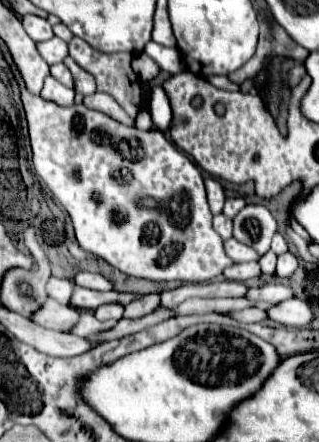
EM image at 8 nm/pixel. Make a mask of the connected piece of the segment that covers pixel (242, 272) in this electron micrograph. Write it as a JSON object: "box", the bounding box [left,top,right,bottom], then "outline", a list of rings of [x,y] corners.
{"box":[223,262,261,282],"outline":[[[257,262],[233,264],[233,266],[229,266],[227,270],[223,270],[223,276],[225,276],[227,280],[239,280],[239,282],[249,280],[249,278],[255,278],[255,276],[259,276],[259,274],[261,274],[261,270],[259,270],[259,264],[257,264]]]}

